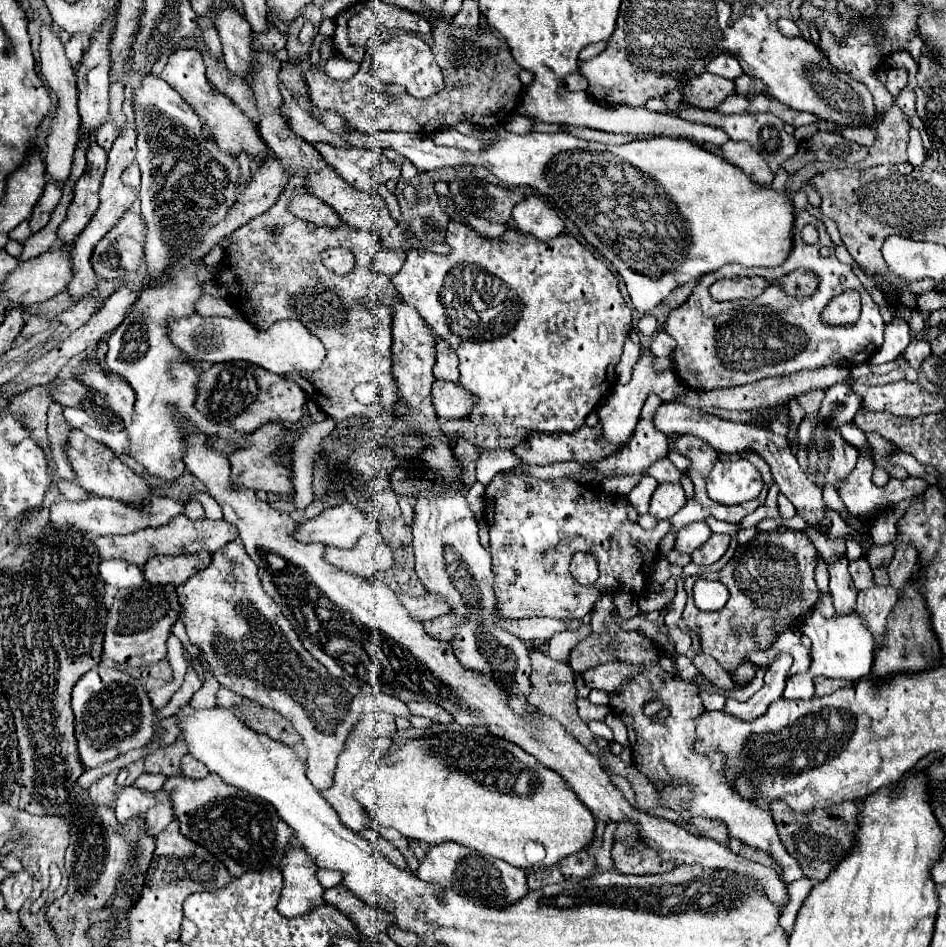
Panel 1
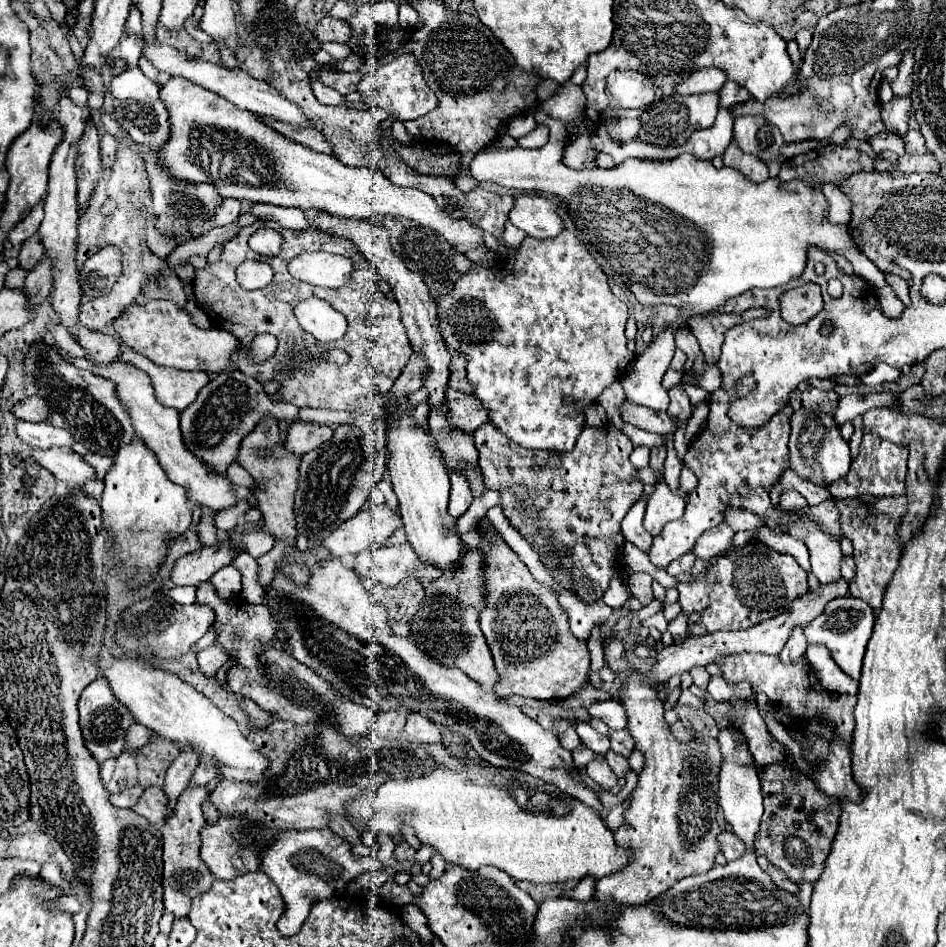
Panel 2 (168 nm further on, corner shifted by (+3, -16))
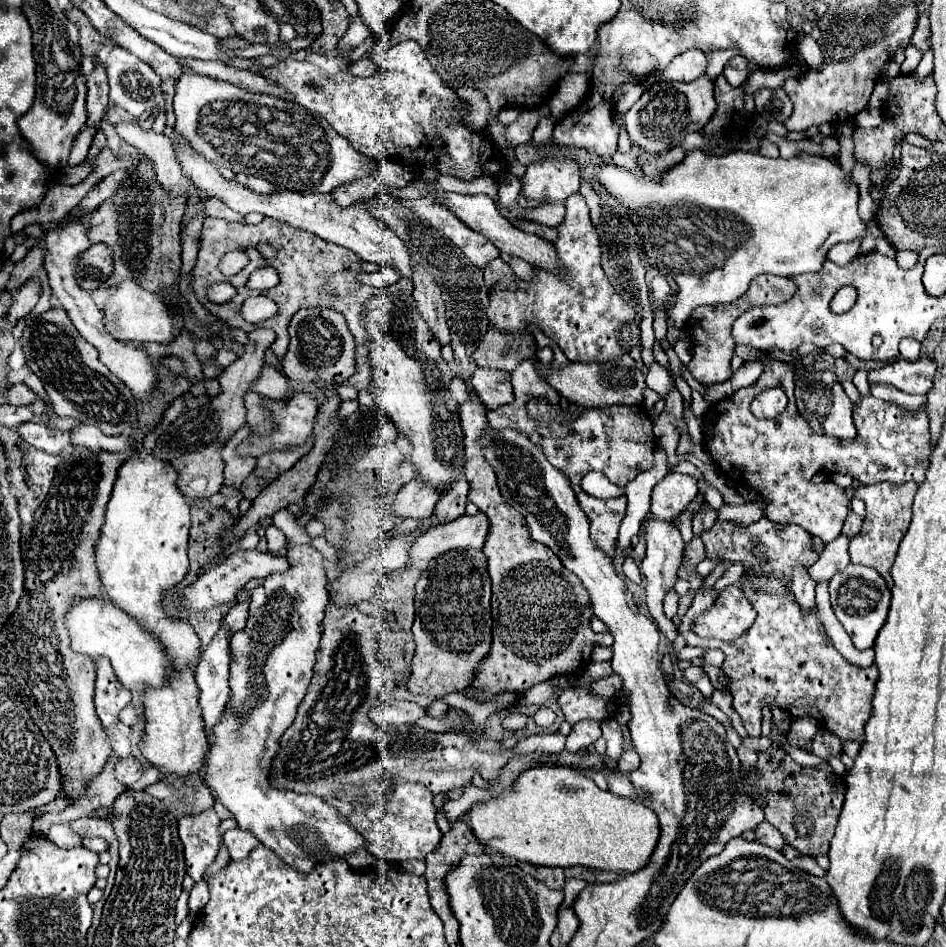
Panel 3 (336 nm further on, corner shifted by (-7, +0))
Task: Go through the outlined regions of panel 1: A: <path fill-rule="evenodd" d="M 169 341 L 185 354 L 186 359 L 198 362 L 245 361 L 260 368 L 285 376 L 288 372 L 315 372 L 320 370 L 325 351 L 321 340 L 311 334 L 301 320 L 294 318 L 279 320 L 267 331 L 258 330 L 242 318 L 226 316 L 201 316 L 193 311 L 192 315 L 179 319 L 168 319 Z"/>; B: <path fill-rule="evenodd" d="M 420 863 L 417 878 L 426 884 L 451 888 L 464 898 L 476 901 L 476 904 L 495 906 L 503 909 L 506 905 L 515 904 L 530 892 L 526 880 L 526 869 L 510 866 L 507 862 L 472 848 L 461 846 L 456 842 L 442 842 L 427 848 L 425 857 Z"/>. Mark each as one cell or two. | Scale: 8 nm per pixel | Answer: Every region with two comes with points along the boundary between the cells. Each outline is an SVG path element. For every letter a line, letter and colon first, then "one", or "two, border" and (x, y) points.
A: one
B: one

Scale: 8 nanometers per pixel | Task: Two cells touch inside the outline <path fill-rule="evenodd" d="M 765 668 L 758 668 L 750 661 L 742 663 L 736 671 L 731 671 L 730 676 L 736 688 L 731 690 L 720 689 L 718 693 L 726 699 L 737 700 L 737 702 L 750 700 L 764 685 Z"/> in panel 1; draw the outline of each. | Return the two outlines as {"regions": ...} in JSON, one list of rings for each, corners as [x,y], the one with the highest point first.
{"regions":[[[[750,661],[742,663],[736,671],[731,671],[730,676],[736,687],[744,687],[749,684],[755,677],[755,673],[758,671],[758,667]]],[[[759,667],[758,671],[755,673],[755,677],[749,682],[749,684],[744,687],[731,688],[731,690],[720,689],[718,693],[726,699],[731,698],[737,700],[737,702],[750,700],[750,698],[763,687],[765,672],[766,667]]]]}

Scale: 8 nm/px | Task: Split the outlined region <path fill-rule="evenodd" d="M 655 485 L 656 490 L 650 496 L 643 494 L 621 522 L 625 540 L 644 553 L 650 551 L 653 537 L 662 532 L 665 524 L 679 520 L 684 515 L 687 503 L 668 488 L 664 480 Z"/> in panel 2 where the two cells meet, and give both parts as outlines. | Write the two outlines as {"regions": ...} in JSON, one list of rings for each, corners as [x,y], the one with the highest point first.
{"regions":[[[[665,481],[655,484],[656,490],[649,496],[643,526],[652,537],[656,537],[665,528],[665,524],[679,520],[683,515],[687,501],[675,494]]],[[[643,494],[632,508],[628,510],[626,517],[622,519],[621,529],[625,540],[635,544],[637,548],[644,553],[650,551],[653,537],[649,534],[643,526],[643,518],[646,512],[646,506],[649,496]]]]}

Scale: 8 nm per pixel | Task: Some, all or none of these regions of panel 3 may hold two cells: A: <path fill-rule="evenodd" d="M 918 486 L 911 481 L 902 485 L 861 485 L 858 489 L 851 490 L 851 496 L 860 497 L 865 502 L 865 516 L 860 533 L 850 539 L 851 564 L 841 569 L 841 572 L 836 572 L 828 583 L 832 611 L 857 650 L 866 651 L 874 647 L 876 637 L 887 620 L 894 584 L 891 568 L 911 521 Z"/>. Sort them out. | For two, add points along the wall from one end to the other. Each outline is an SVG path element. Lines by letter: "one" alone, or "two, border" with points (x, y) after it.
A: two, border (851, 563), (873, 567), (890, 589)

